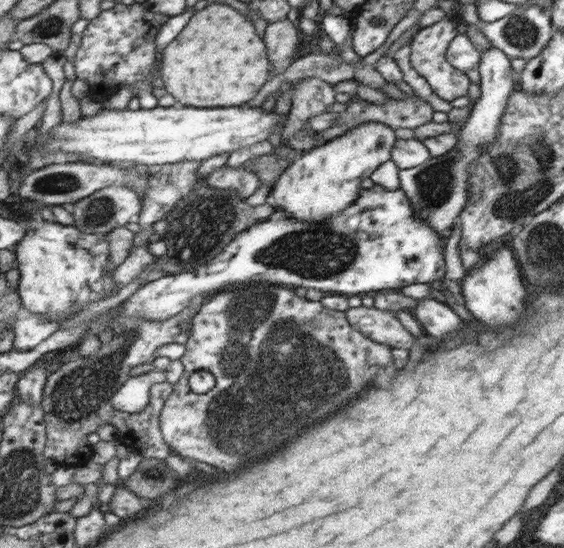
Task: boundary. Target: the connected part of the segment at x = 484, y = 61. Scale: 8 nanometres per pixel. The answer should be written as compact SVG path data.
M490 45L486 50L480 51L480 62L476 66L480 77L480 95L472 105L464 125L456 127L458 139L456 139L452 150L444 152L440 156L430 157L420 165L399 170L398 172L399 188L406 194L407 200L411 204L411 213L416 214L418 220L424 220L440 239L448 239L452 232L452 224L458 219L458 214L462 213L467 206L469 202L469 179L471 178L468 166L480 156L480 152L486 146L489 146L490 142L496 140L500 116L504 113L508 94L511 94L512 90L518 87L518 79L517 82L514 82L514 79L512 79L512 69L508 61L509 58L502 54L498 48L494 48L494 46Z

